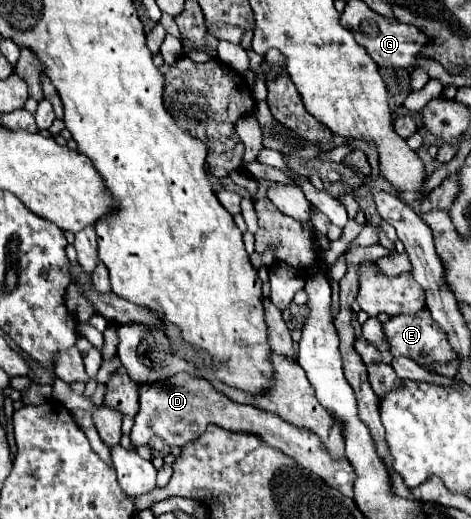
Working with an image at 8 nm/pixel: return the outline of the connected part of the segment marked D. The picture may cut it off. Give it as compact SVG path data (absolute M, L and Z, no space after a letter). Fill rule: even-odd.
M178 373L176 377L170 377L166 381L140 385L140 411L134 417L134 427L130 433L130 439L134 447L148 445L148 441L158 435L162 437L170 447L184 447L186 443L194 441L204 433L204 429L214 423L218 427L224 427L234 433L252 433L260 437L266 445L282 451L284 455L292 457L298 465L304 465L306 469L320 475L328 485L338 489L346 497L354 497L354 481L356 473L348 459L332 459L330 453L320 445L318 437L312 437L312 433L306 433L304 429L292 427L290 423L282 421L274 413L260 411L252 405L240 405L218 393L208 381L190 377L188 373Z

